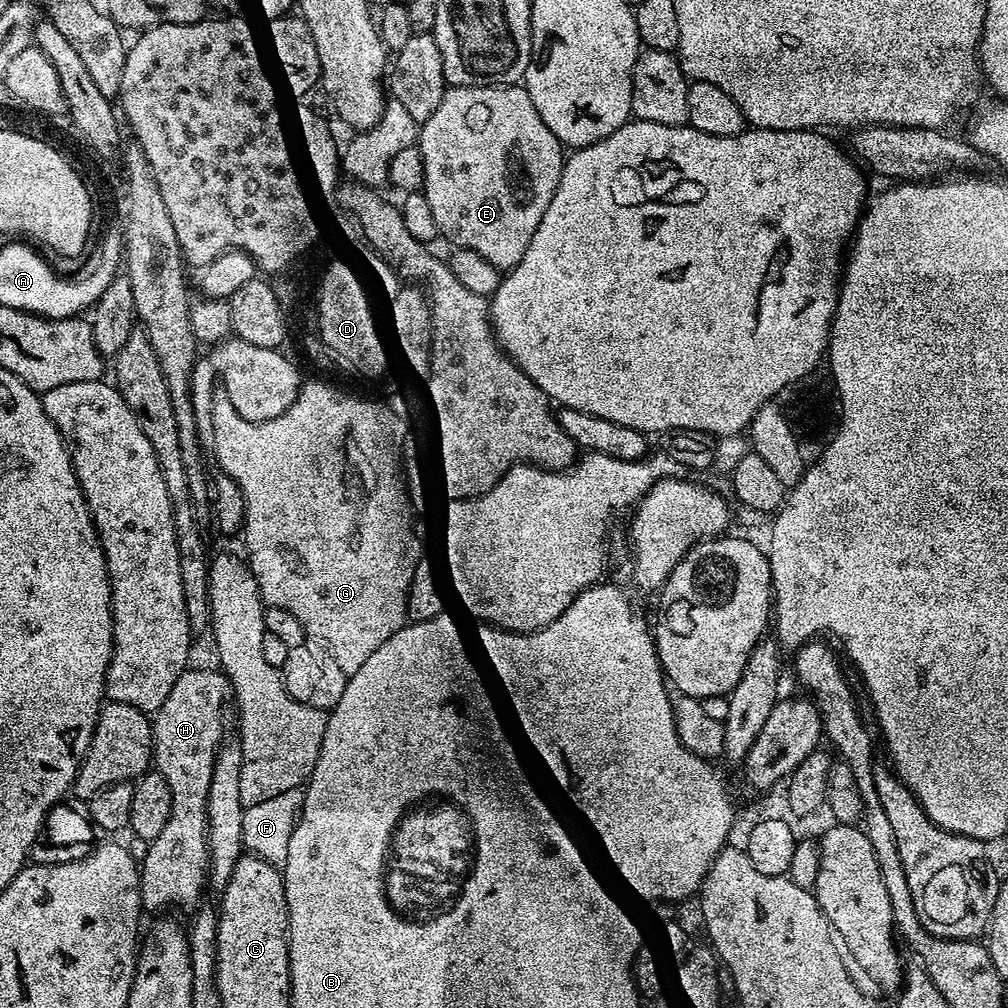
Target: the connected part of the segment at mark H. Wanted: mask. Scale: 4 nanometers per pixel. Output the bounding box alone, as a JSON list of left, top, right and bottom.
[139,668,230,914]

